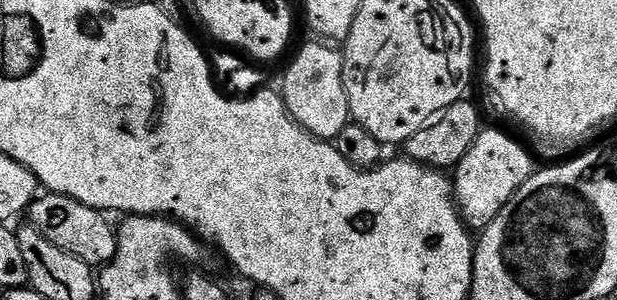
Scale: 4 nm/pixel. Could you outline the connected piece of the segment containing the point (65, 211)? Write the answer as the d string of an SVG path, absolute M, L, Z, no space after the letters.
M42 193L33 199L27 211L28 225L34 226L55 248L79 256L88 266L100 268L105 266L117 254L117 231L114 223L109 223L104 213L87 204L79 204L66 194Z

